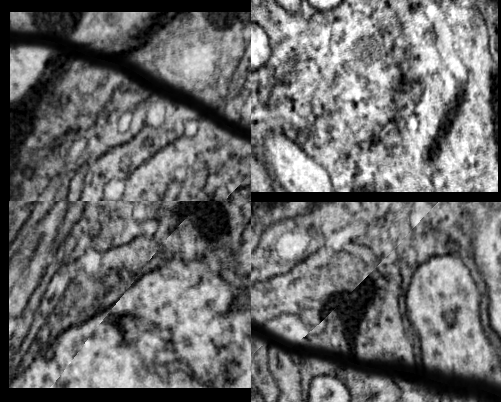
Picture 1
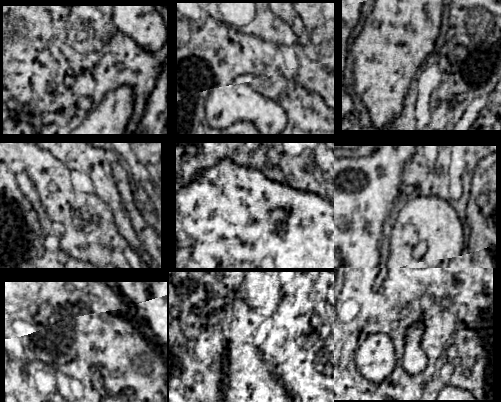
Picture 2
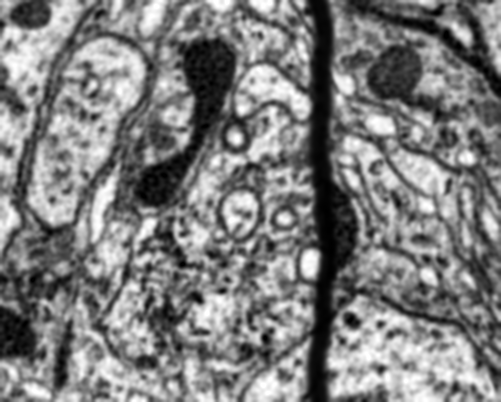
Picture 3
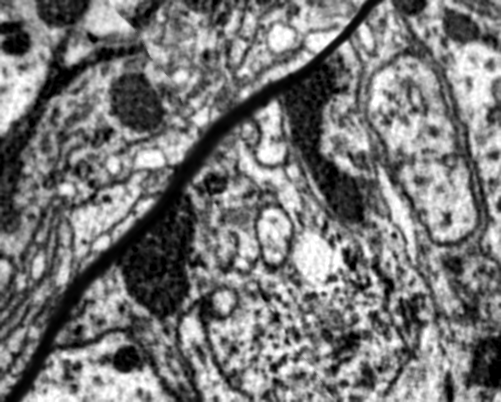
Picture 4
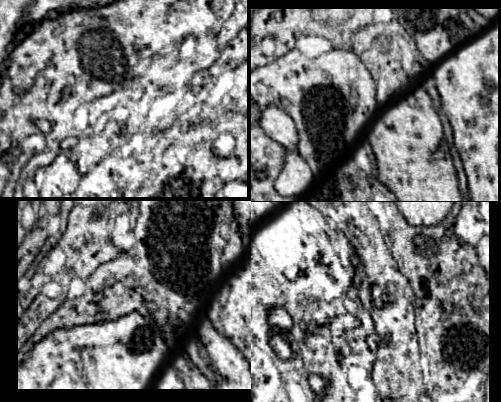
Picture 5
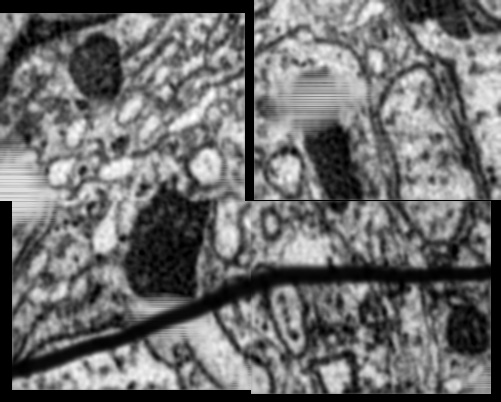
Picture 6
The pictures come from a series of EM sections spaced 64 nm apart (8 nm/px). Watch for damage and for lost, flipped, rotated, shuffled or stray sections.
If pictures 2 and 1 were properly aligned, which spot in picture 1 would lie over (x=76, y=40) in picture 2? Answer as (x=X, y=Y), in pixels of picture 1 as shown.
(x=306, y=71)

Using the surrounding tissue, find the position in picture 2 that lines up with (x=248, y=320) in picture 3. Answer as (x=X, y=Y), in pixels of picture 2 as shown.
(x=68, y=70)

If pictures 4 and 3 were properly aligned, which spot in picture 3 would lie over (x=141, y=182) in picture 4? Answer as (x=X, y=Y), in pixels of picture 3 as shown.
(x=387, y=147)

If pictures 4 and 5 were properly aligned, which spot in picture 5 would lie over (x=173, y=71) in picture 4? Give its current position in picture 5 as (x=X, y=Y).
(x=155, y=51)

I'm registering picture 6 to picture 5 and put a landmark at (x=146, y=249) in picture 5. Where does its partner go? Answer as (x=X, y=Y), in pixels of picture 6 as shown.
(x=127, y=254)

